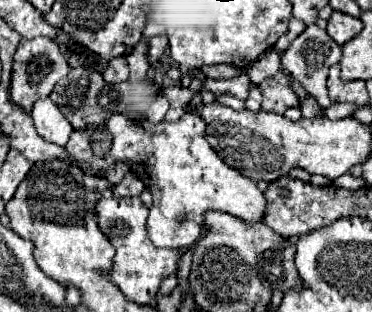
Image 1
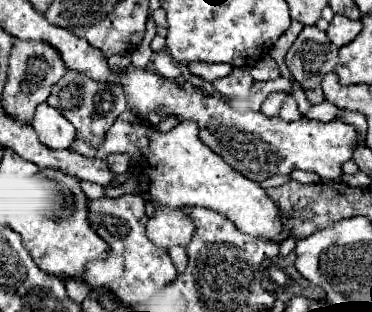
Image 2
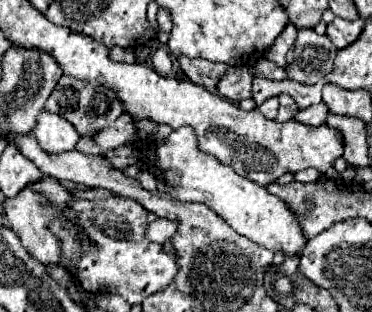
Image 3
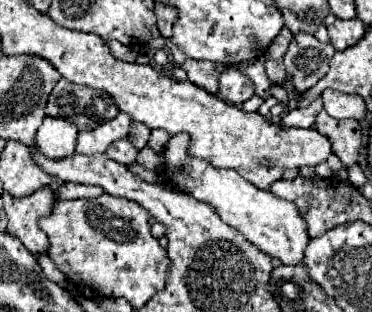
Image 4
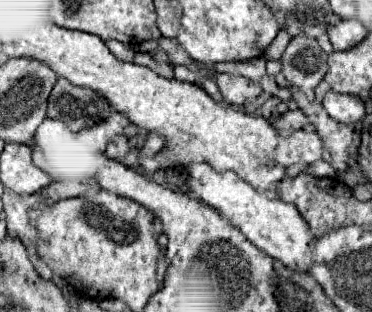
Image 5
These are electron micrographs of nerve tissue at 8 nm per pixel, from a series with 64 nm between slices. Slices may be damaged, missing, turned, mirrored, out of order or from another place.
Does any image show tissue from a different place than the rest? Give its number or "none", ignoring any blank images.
none

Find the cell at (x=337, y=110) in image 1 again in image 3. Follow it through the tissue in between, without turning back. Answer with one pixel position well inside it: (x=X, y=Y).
(x=315, y=115)

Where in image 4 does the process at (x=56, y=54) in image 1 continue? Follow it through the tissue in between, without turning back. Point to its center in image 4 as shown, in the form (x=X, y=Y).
(x=24, y=83)

